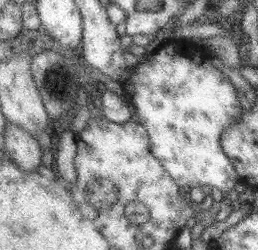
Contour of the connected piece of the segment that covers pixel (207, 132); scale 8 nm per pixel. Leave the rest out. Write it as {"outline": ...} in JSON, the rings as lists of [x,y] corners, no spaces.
{"outline":[[[189,39],[163,42],[153,52],[144,57],[144,62],[136,65],[125,77],[121,86],[126,100],[132,103],[140,123],[149,136],[150,155],[162,165],[169,177],[183,188],[209,186],[225,194],[233,189],[234,183],[240,182],[234,167],[222,153],[217,138],[222,131],[237,121],[242,108],[236,99],[233,85],[221,71],[212,67],[211,55],[199,49]]]}

